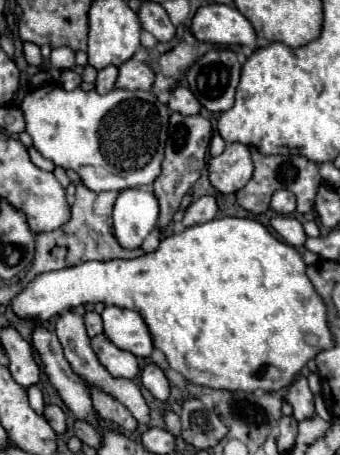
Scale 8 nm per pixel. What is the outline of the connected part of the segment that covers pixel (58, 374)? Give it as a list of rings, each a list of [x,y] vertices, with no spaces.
[[[37,328],[33,332],[33,346],[37,348],[37,352],[41,354],[41,360],[45,364],[45,372],[51,380],[51,384],[57,388],[57,392],[61,394],[65,406],[77,416],[83,418],[87,422],[91,422],[93,426],[97,426],[97,416],[91,408],[91,398],[89,398],[89,390],[83,382],[81,376],[77,376],[69,362],[63,356],[63,348],[59,344],[59,338],[45,330],[45,328]]]

